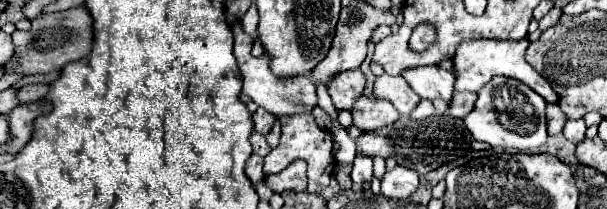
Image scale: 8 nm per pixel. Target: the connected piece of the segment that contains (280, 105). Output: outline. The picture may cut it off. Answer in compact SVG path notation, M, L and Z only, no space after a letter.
M234 24L232 32L234 32L234 56L238 60L238 68L240 68L240 74L242 74L242 80L244 80L244 90L242 92L246 92L258 106L266 108L276 118L304 114L304 112L310 112L312 108L318 106L316 82L312 80L312 76L308 76L308 78L276 78L268 70L268 58L264 58L264 56L254 58L250 54L252 38L242 30L242 26Z

